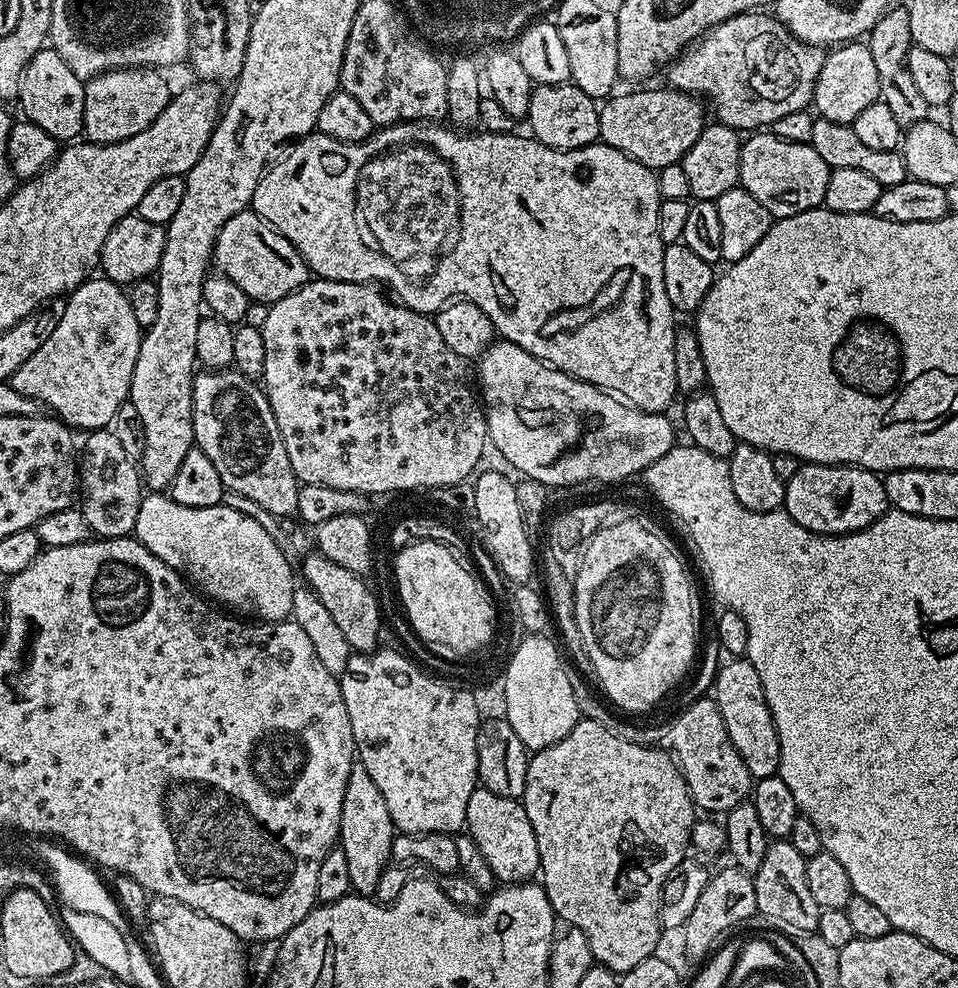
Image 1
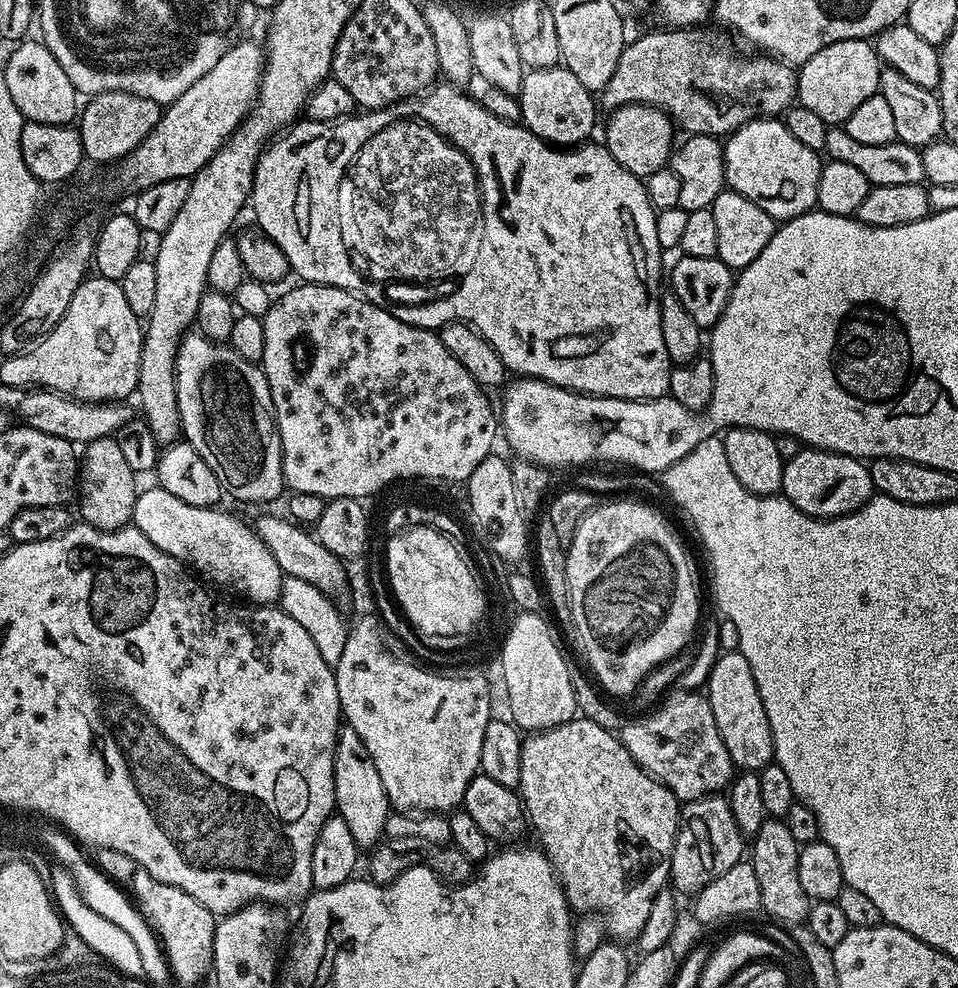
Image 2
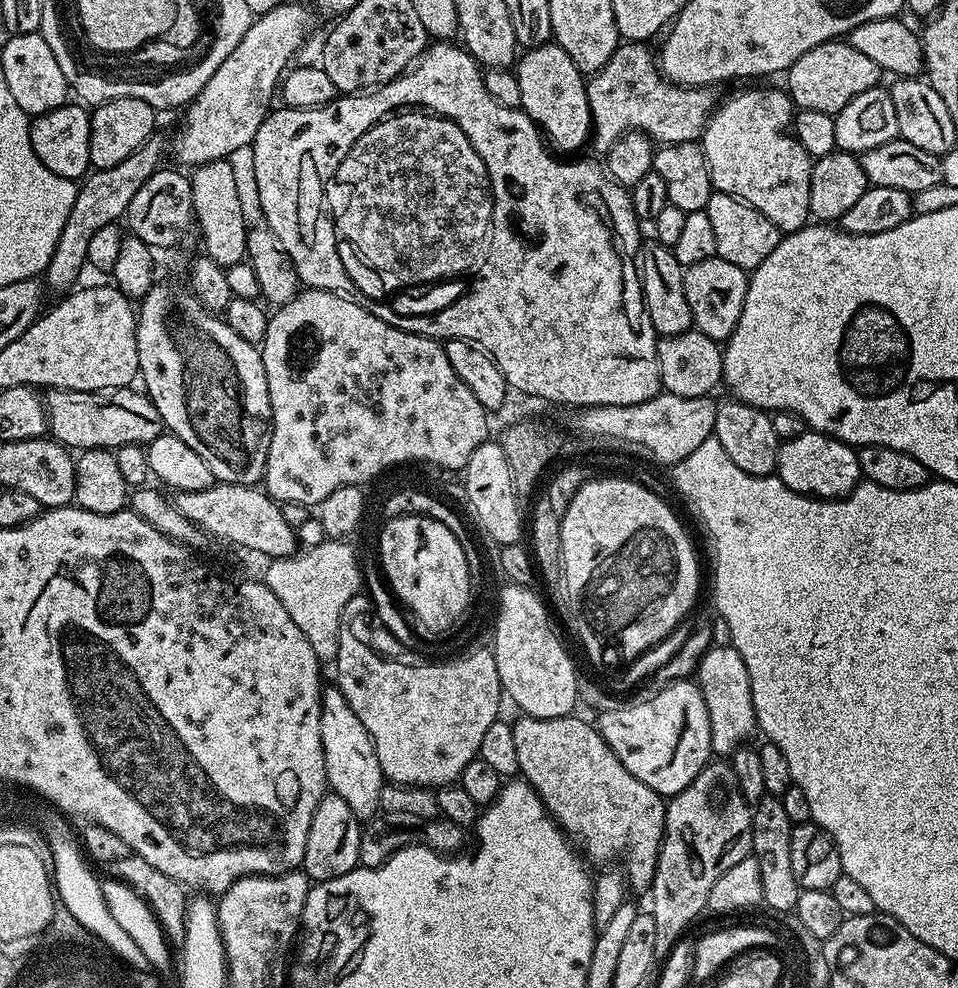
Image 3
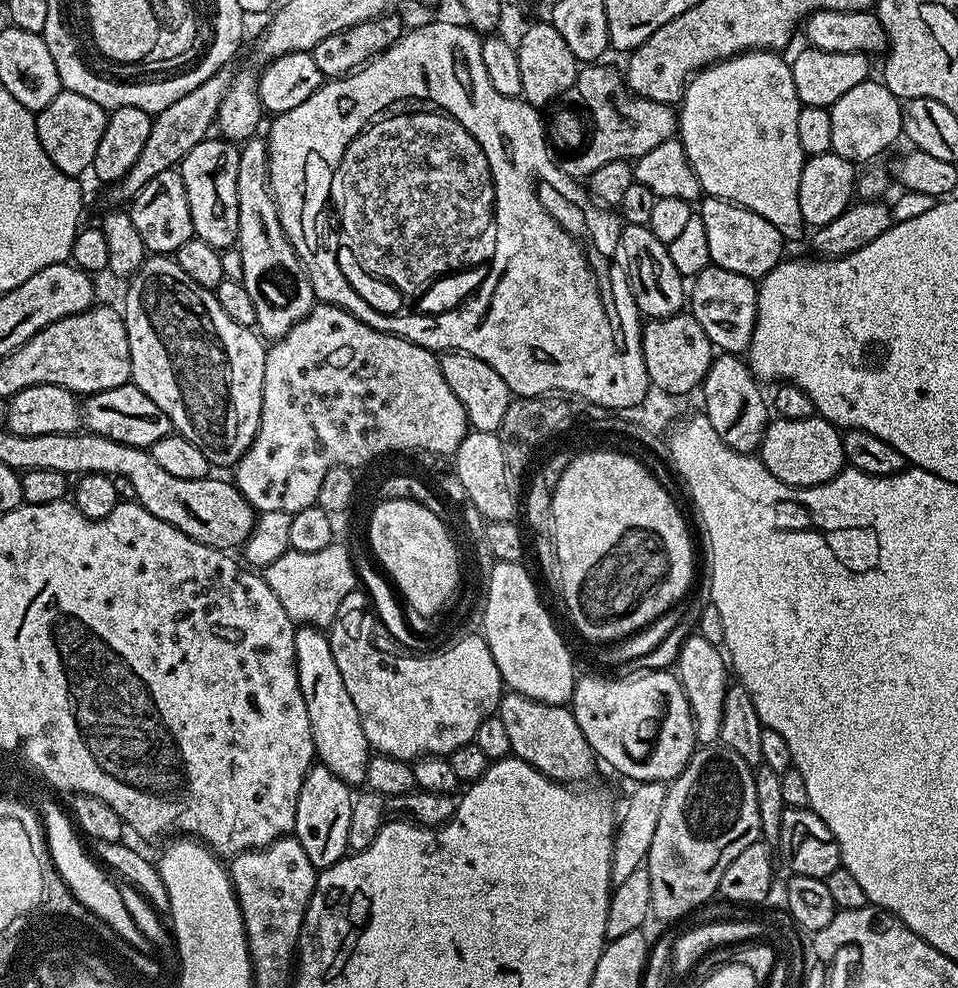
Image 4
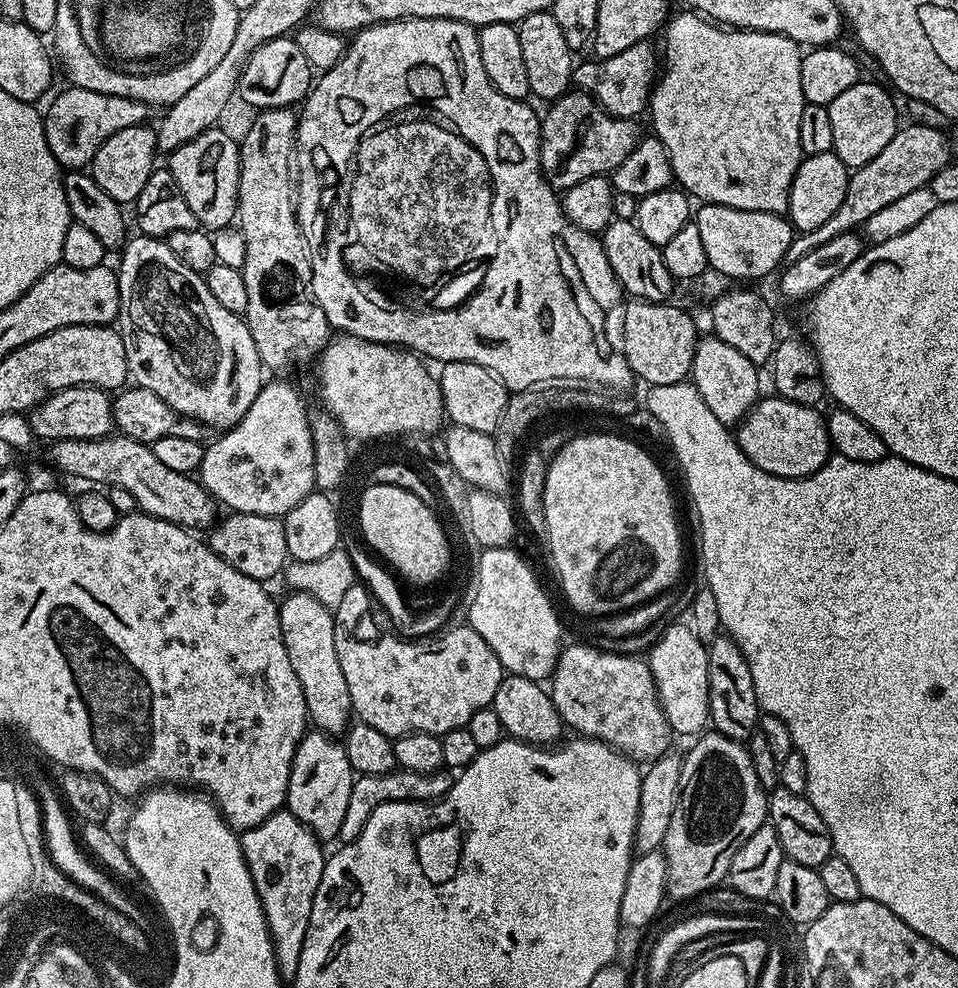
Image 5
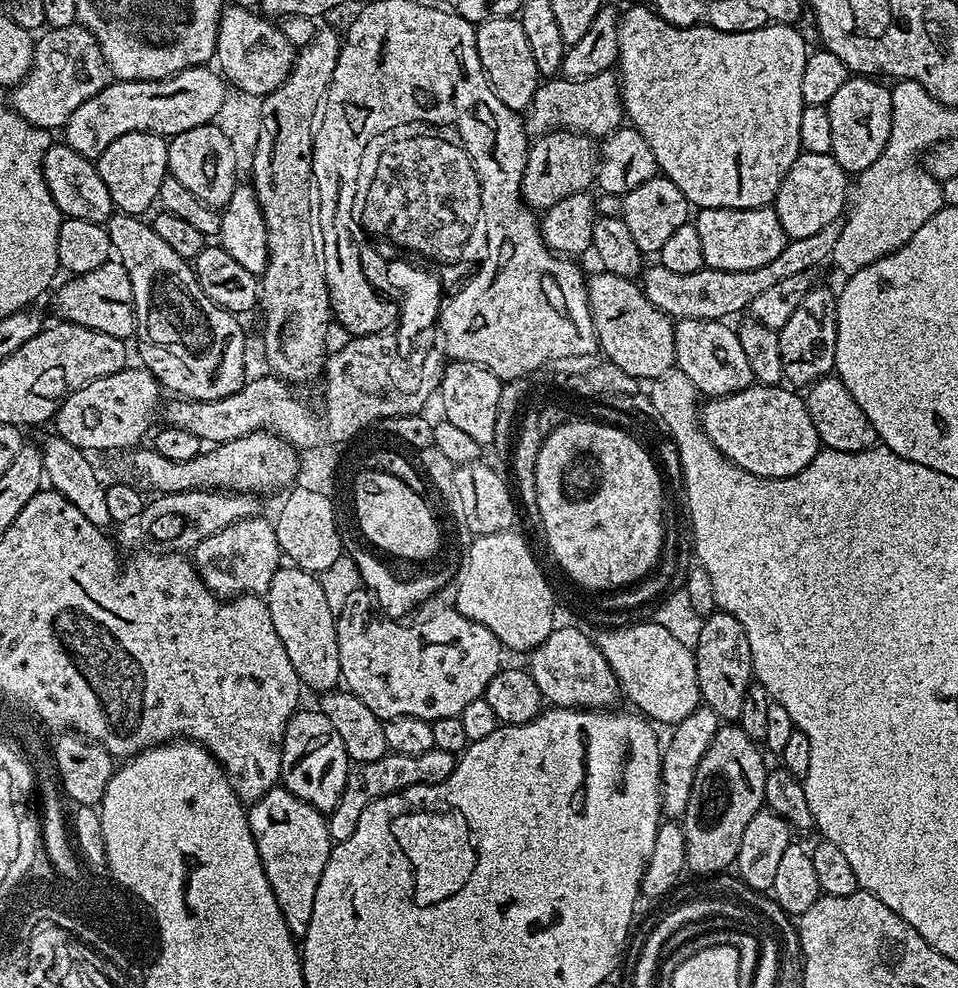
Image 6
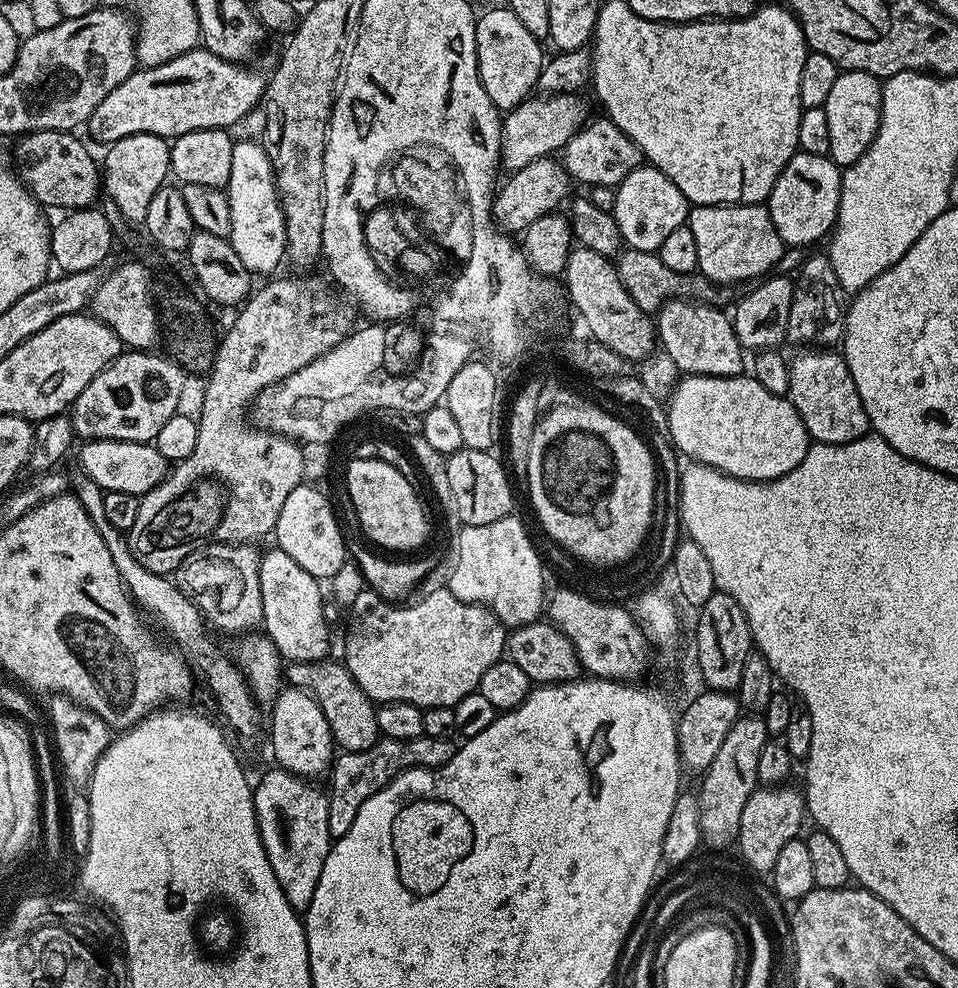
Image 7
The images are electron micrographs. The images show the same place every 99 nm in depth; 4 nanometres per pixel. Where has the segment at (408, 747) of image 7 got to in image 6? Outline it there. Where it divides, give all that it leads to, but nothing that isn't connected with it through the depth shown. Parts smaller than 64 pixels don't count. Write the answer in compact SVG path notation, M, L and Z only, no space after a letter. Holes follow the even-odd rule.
M432 748L426 754L406 754L405 756L389 754L374 762L352 764L348 769L342 794L338 798L338 806L334 806L334 810L326 816L330 838L333 842L350 838L350 834L354 834L354 826L362 810L366 810L371 800L388 796L391 792L401 792L404 788L415 784L437 784L448 780L450 774L454 774L457 759L455 752Z

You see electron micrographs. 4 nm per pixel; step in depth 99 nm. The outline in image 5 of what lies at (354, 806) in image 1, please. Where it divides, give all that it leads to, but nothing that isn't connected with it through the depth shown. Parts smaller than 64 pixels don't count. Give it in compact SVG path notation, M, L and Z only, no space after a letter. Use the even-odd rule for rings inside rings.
M289 591L287 595L278 604L282 642L286 642L290 666L294 666L294 674L298 674L298 682L306 698L308 719L321 732L343 733L349 727L354 713L350 702L350 686L346 686L342 666L338 663L338 650L334 650L333 609L322 606L322 602L318 602L318 598L308 592Z

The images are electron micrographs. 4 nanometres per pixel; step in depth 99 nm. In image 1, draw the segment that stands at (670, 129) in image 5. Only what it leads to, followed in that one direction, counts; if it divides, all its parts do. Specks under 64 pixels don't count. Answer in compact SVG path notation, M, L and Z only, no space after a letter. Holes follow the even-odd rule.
M771 130L749 135L740 146L740 183L774 218L802 214L823 205L830 169L811 144L786 142Z

